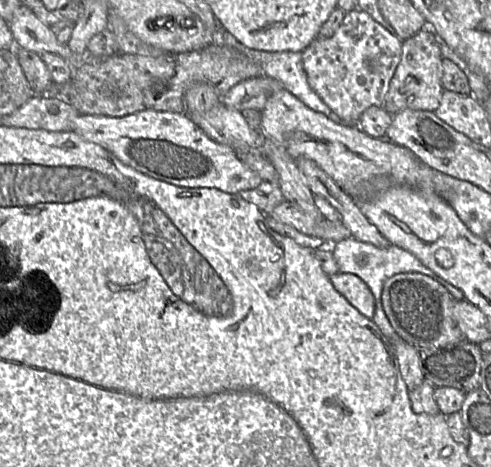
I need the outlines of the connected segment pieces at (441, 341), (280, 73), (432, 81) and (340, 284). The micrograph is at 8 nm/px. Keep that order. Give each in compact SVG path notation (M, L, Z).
M400 273L387 279L381 293L384 313L395 333L419 351L441 349L465 340L454 316L457 300L436 280L421 273Z
M216 25L215 33L213 33L213 44L224 44L227 47L243 54L251 61L257 63L262 70L262 76L273 78L279 81L283 88L294 95L309 109L324 114L329 119L336 123L343 123L339 118L331 111L331 109L322 101L322 99L314 92L307 81L307 76L303 68L302 53L301 52L265 52L253 50L245 47L239 43L233 35L226 32L222 27Z
M427 26L402 42L401 60L390 82L383 108L391 115L403 110L434 112L440 105L444 91L442 78L442 55L438 36Z
M337 273L329 276L333 287L363 316L372 319L375 313L375 298L366 285L356 275Z

